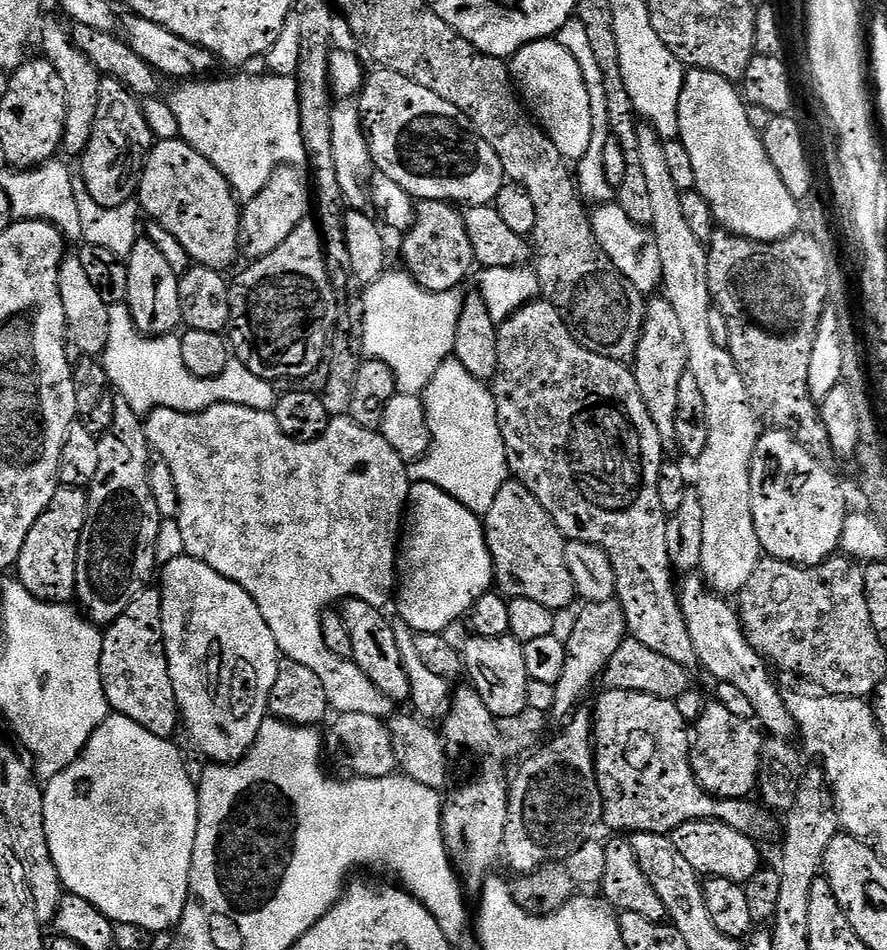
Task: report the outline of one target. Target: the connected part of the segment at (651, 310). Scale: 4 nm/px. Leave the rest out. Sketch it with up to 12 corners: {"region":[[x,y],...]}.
{"region":[[647,301],[634,371],[660,441],[675,445],[686,330]]}

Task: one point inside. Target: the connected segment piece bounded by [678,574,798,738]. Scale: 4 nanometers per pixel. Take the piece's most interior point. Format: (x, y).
(722, 648)

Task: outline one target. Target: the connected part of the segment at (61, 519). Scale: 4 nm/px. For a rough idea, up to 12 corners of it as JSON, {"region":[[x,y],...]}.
{"region":[[59,487],[14,565],[43,604],[76,595],[88,494]]}

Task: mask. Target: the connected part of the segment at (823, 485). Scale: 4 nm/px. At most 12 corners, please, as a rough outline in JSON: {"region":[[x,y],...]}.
{"region":[[765,431],[750,474],[771,559],[837,555],[839,478],[788,432]]}

